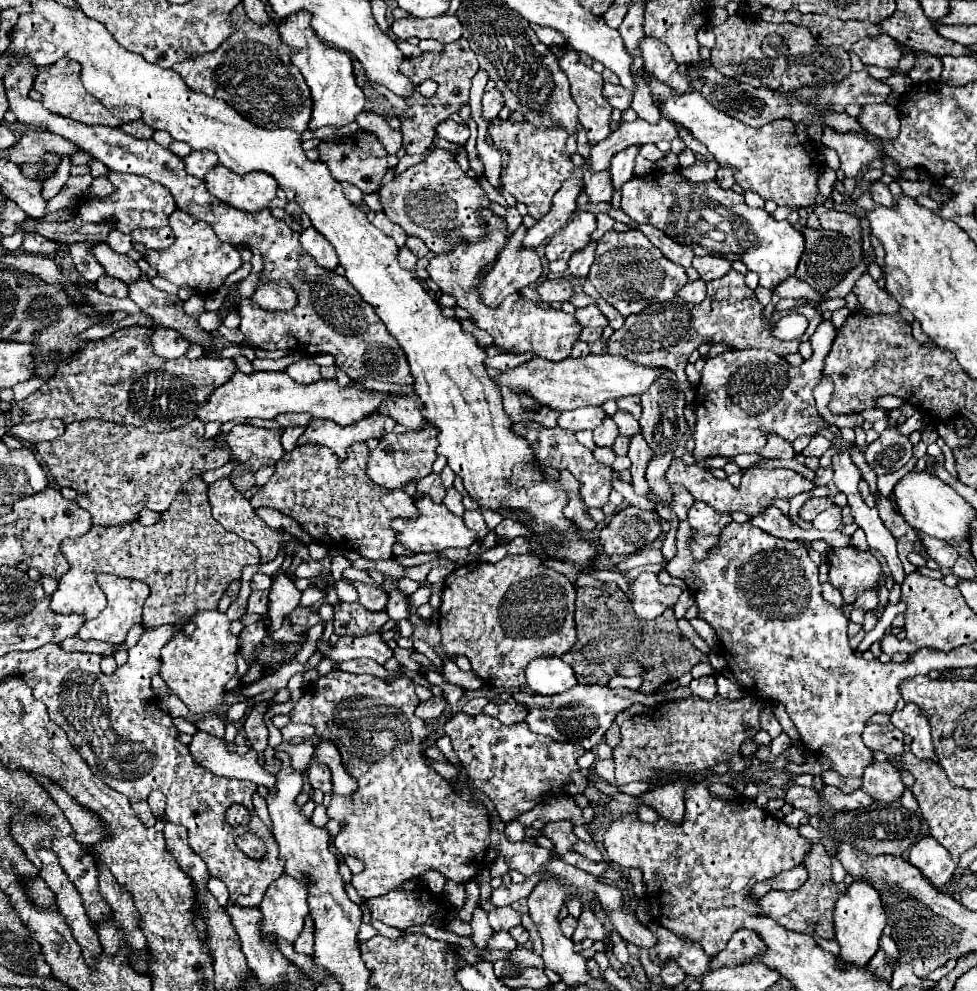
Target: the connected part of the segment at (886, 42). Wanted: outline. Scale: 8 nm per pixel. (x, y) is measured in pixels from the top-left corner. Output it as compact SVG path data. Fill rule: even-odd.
M888 34L864 38L852 46L852 52L858 54L864 64L882 66L882 68L894 68L902 56L900 48L896 48L896 40Z

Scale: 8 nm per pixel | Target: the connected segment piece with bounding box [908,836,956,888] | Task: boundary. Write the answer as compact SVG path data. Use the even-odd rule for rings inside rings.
M924 836L910 848L908 860L916 864L916 868L936 886L944 888L944 884L950 880L950 876L956 870L956 864L950 860L946 848L936 842L932 836Z

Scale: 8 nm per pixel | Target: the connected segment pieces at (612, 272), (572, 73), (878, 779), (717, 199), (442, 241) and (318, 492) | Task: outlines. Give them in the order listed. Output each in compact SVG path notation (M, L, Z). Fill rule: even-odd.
M638 230L626 232L606 232L598 240L596 260L588 274L594 288L600 296L612 304L622 316L630 316L642 312L648 304L672 300L676 292L688 282L686 270L680 264L672 264L672 260L664 258L662 252Z
M568 50L558 64L570 80L572 98L580 108L580 124L588 134L588 142L594 146L610 134L612 106L602 96L604 80L592 68L584 66L574 50Z
M884 760L884 762L872 762L868 764L868 768L864 768L864 776L862 776L862 792L870 794L874 798L874 802L884 802L890 804L894 800L900 800L906 786L902 782L902 774L906 770L892 766L892 762Z
M656 170L646 176L634 176L632 180L628 180L622 186L622 210L638 224L652 224L652 226L660 228L664 234L668 234L670 238L674 238L676 242L690 246L696 256L720 256L720 258L728 258L730 262L742 260L748 266L748 270L752 270L760 276L760 286L770 288L770 290L774 286L778 286L784 278L788 278L796 272L798 260L804 252L802 234L798 230L794 230L786 220L778 222L764 208L746 206L744 198L738 192L720 188L720 184L716 184L716 180L704 182L704 184L692 184L690 180L684 180L684 176L680 176L680 170L670 172L670 174ZM702 214L712 214L712 228L708 232L696 230L696 222L702 220Z
M436 148L424 162L394 176L378 194L386 216L400 224L408 236L422 238L436 254L452 250L462 240L472 242L484 236L484 220L476 216L476 210L490 206L490 198L480 182L466 176L454 154L444 148Z
M364 442L352 444L348 448L346 460L338 460L338 456L330 448L324 448L320 444L298 444L294 450L286 452L284 458L276 462L274 474L250 498L250 504L254 508L270 506L274 510L280 510L282 514L296 520L302 526L302 530L310 534L310 538L318 544L326 544L328 548L336 548L336 550L352 550L364 558L388 560L392 556L392 544L396 542L390 522L394 518L414 518L418 510L414 506L412 496L408 496L404 490L388 492L386 488L372 484L372 480L368 480L366 462L368 462L368 446Z

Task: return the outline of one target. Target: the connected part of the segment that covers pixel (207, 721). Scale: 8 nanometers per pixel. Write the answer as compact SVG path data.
M204 716L202 720L196 720L196 728L210 732L212 736L224 738L224 720L220 716L208 716L208 718Z

